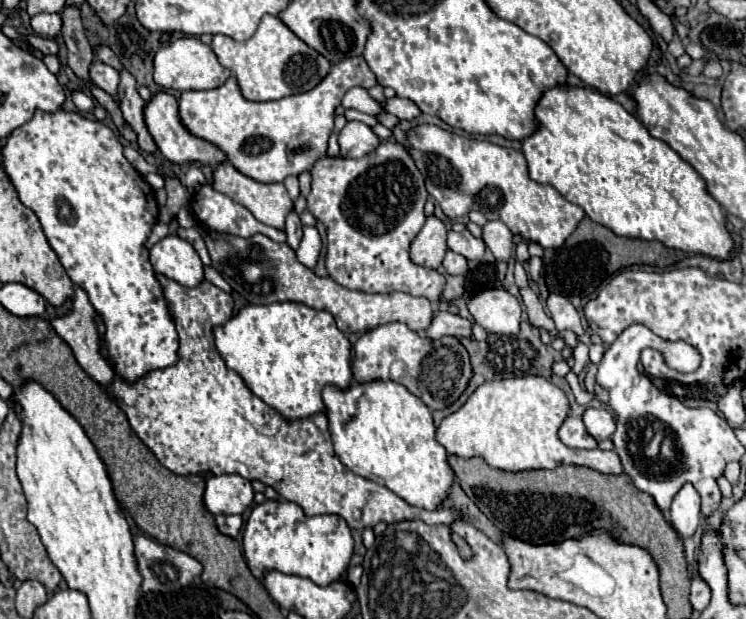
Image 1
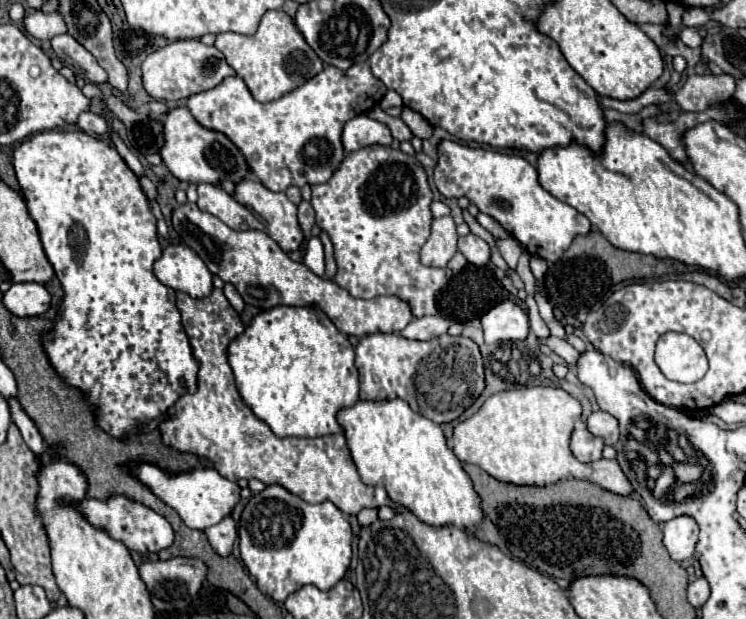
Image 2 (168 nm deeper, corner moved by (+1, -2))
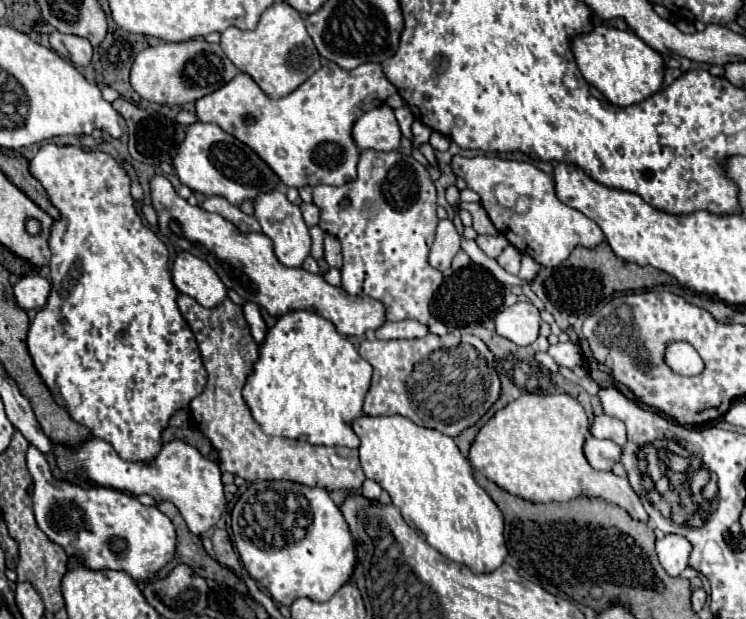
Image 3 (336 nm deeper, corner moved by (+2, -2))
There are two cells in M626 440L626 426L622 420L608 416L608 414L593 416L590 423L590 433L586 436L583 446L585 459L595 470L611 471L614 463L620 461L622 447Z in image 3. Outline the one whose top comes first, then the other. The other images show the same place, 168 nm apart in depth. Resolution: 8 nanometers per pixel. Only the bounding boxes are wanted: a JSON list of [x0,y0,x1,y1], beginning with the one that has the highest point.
[[589,414,627,447],[584,435,622,471]]

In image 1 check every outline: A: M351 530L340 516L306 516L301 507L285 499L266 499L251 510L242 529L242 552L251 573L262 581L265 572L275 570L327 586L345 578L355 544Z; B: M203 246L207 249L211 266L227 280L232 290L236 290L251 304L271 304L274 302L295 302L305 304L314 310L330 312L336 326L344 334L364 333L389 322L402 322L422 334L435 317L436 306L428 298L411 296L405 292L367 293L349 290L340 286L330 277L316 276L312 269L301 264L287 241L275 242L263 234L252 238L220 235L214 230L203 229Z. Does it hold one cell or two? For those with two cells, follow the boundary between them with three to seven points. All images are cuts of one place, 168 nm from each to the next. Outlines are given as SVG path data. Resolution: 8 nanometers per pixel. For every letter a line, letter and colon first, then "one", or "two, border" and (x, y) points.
A: one
B: one

